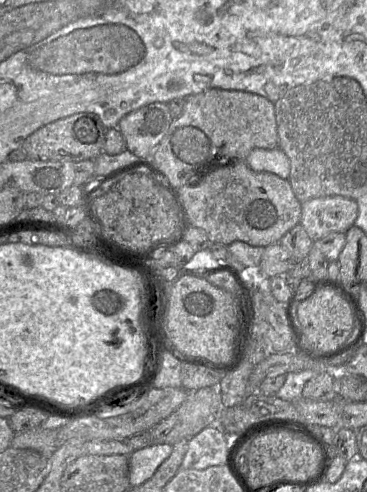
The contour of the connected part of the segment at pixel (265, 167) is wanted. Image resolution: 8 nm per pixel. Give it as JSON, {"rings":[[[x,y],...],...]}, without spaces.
{"rings":[[[279,147],[270,150],[256,148],[245,162],[255,172],[268,172],[287,180],[290,175],[289,158]]]}

